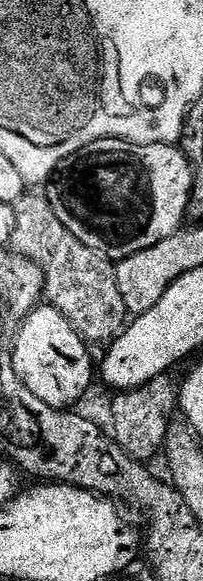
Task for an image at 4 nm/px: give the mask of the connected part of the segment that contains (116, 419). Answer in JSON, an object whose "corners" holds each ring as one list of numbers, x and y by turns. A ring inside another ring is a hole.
{"corners":[[167,372,148,380,134,390,115,393,110,406,110,422,114,425,112,437,118,446,135,460,147,460,161,451,166,444,166,436,172,429,170,417,176,414,180,402,180,386,174,383,173,373]]}

